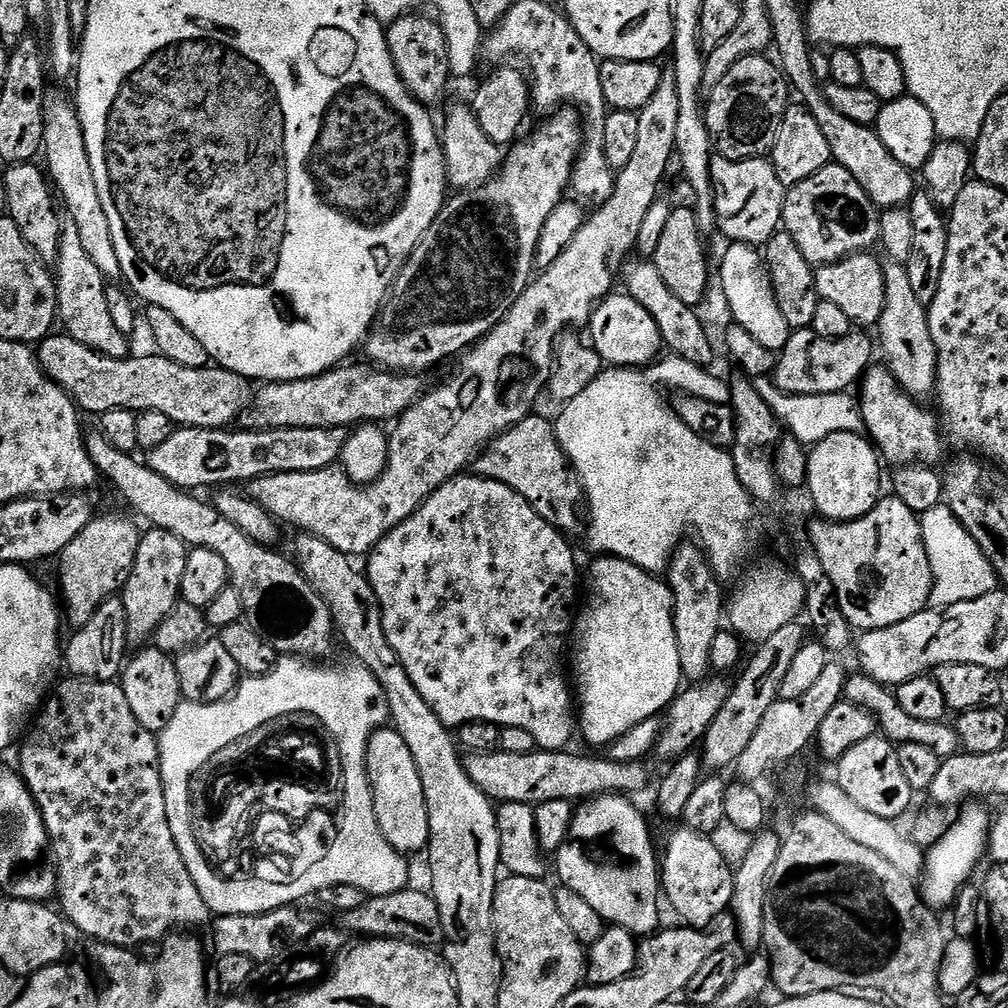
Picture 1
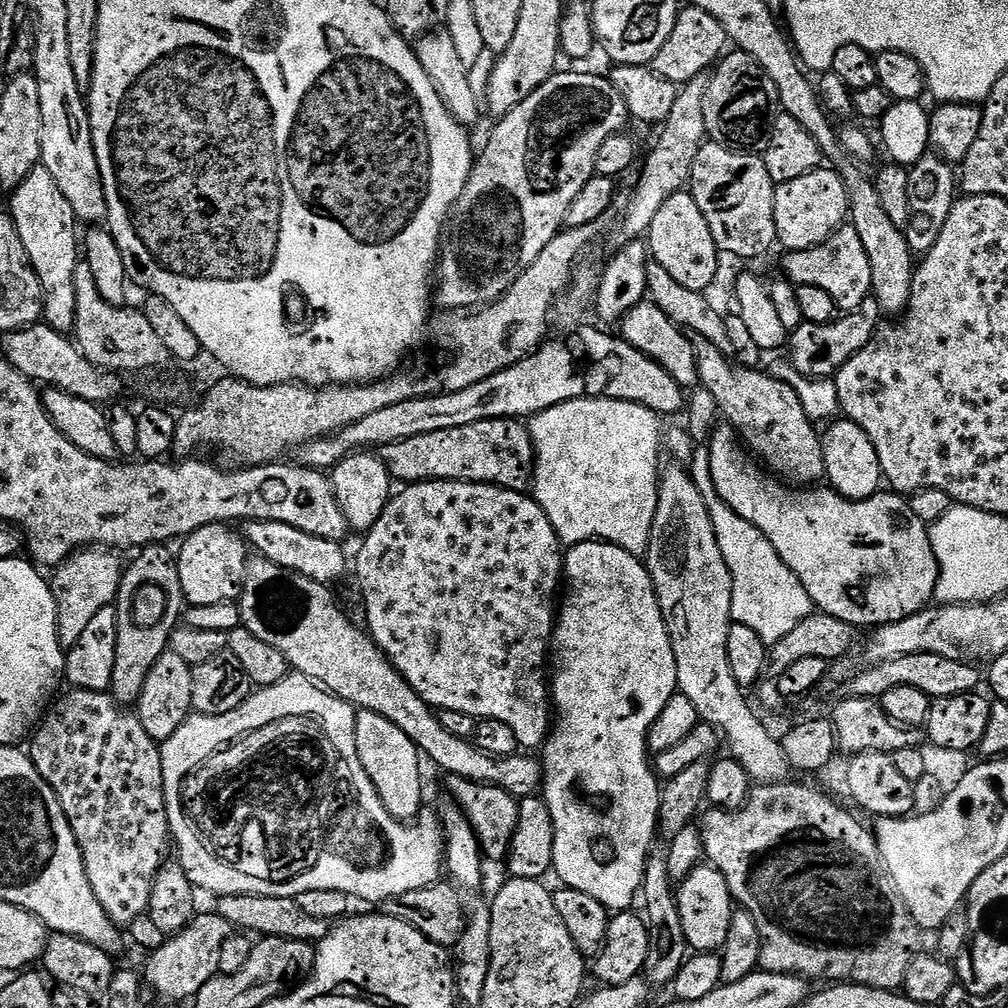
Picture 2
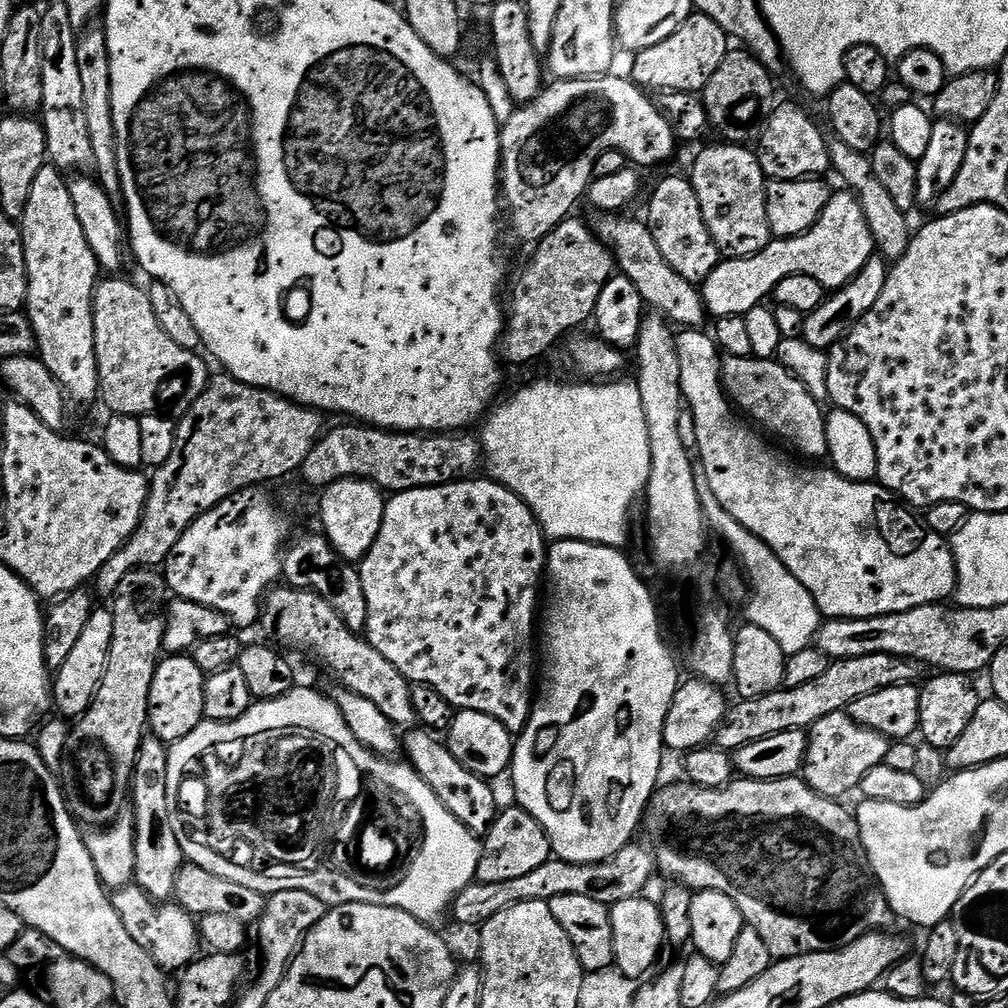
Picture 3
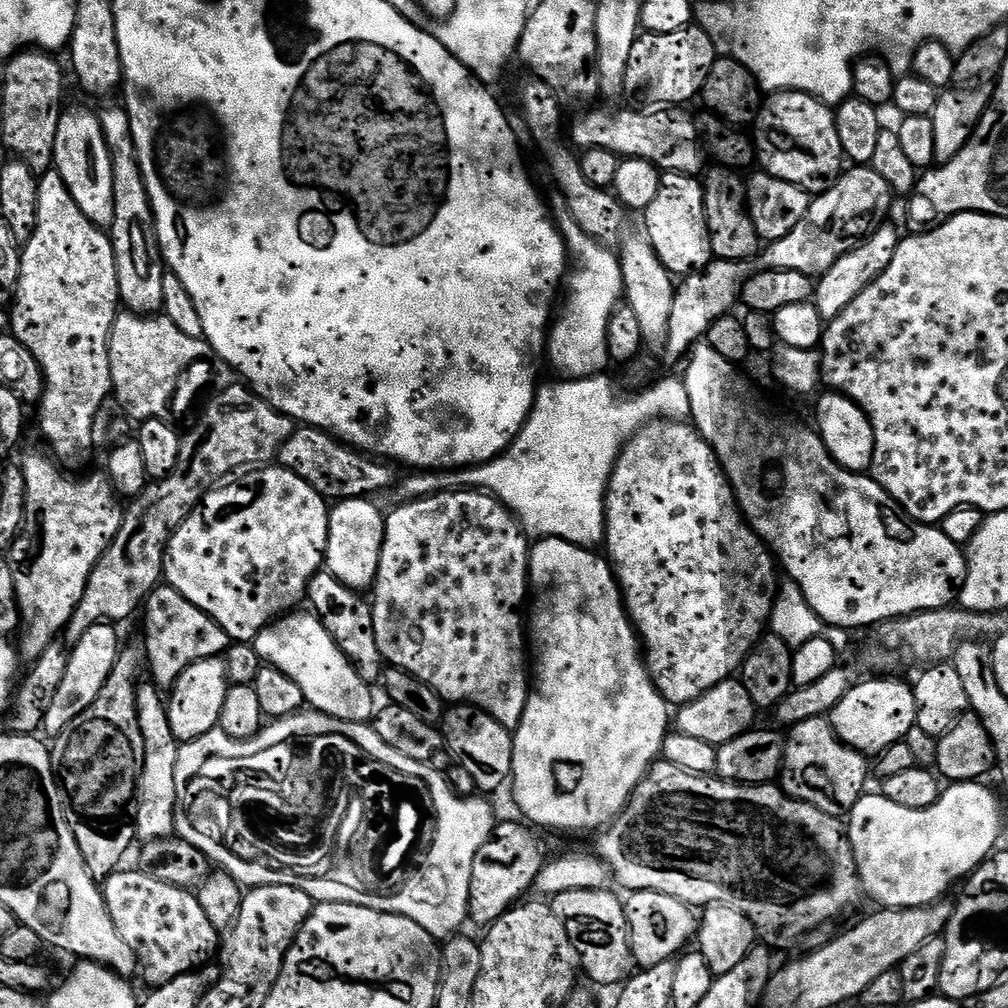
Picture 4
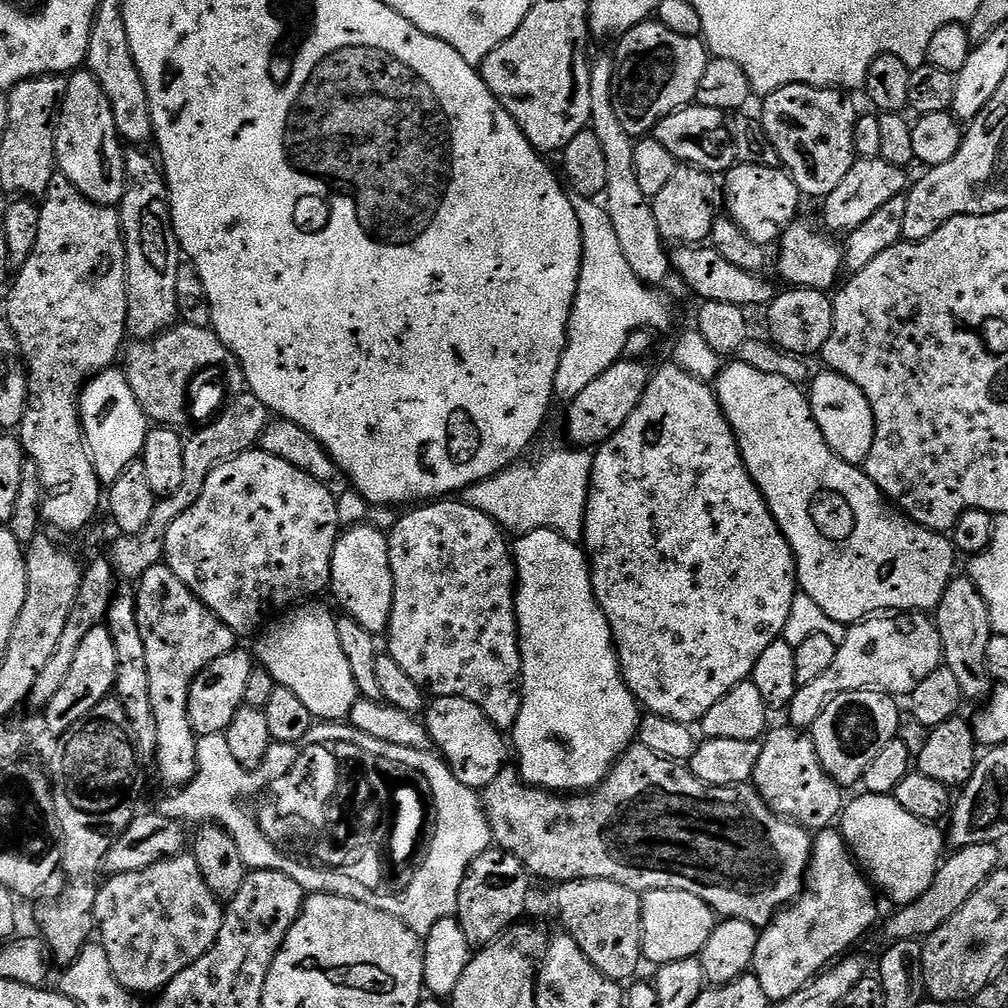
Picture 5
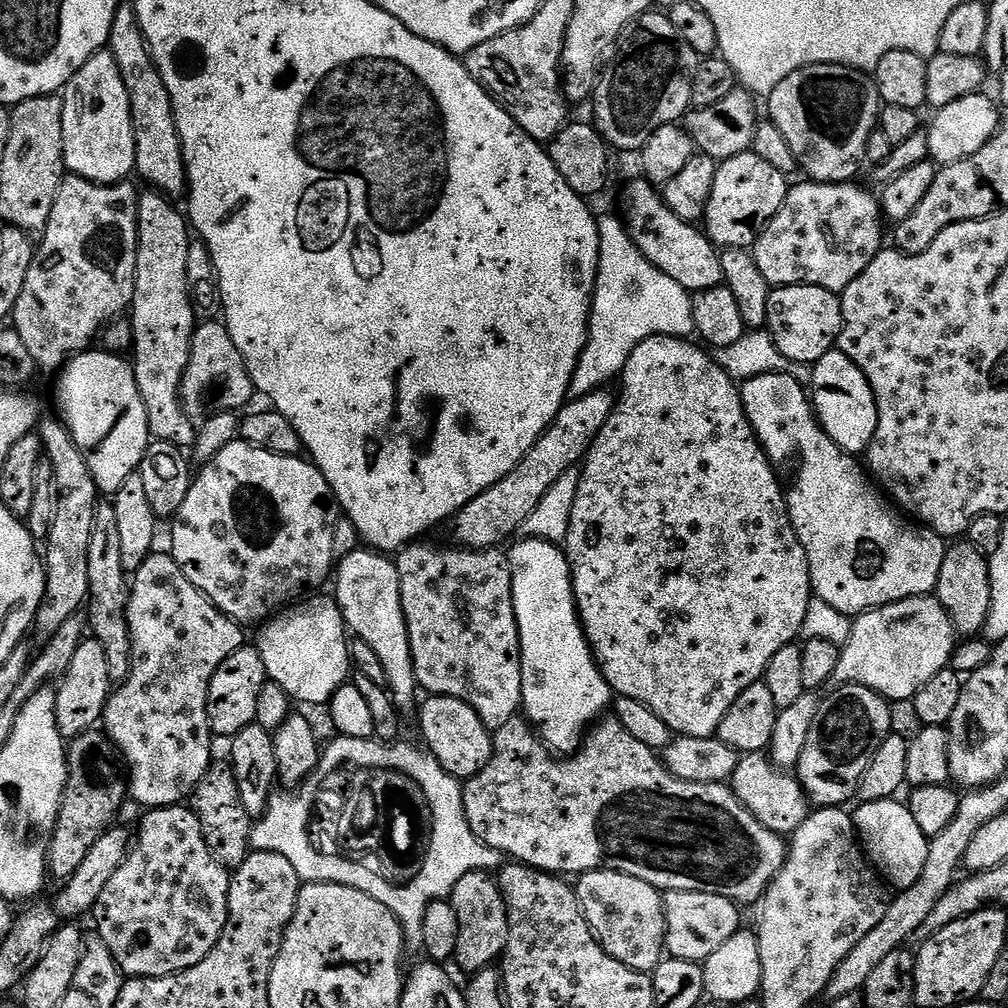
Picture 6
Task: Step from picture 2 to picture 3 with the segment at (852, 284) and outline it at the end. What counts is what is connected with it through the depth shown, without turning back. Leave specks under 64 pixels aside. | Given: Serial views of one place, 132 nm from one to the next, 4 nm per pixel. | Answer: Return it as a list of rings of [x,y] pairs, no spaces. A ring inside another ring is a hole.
[[[848,190],[839,191],[829,195],[826,210],[822,210],[818,222],[814,222],[810,231],[800,236],[773,239],[772,243],[753,256],[721,259],[702,285],[707,315],[712,318],[745,317],[750,310],[761,307],[767,296],[769,299],[775,293],[782,278],[790,278],[794,274],[806,274],[822,282],[826,290],[847,286],[862,270],[862,266],[870,262],[876,252],[876,243],[856,196]]]

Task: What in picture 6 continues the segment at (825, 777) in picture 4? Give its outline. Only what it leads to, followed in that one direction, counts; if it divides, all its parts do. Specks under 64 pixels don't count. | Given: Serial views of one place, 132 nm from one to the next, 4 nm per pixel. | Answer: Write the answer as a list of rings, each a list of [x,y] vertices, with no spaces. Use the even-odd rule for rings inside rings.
[[[767,751],[743,753],[730,781],[732,793],[766,826],[766,830],[788,838],[806,822],[810,811],[808,795],[804,793],[799,779],[791,771],[780,768],[774,763]]]

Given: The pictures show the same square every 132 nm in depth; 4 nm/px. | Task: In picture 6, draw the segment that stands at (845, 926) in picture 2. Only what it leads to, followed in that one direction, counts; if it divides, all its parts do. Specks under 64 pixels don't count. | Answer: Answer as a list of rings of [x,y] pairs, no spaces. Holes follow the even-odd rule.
[[[608,714],[596,721],[588,729],[579,752],[573,752],[561,758],[553,754],[544,745],[535,728],[527,719],[517,718],[506,722],[506,726],[495,729],[492,737],[492,757],[490,762],[477,776],[472,776],[463,785],[464,809],[466,810],[466,822],[470,822],[470,830],[486,846],[490,846],[501,857],[511,858],[513,861],[526,864],[529,868],[536,868],[539,872],[553,874],[568,874],[564,872],[593,872],[599,868],[618,870],[622,874],[634,874],[634,878],[642,878],[642,882],[650,882],[654,887],[664,892],[705,892],[706,894],[718,894],[730,898],[737,906],[744,904],[755,905],[764,895],[768,884],[779,874],[784,865],[786,855],[785,837],[776,832],[766,830],[742,802],[732,793],[727,783],[703,784],[702,782],[686,782],[678,778],[664,765],[663,759],[650,746],[642,746],[642,742],[626,731],[626,726],[616,720],[615,715]]]

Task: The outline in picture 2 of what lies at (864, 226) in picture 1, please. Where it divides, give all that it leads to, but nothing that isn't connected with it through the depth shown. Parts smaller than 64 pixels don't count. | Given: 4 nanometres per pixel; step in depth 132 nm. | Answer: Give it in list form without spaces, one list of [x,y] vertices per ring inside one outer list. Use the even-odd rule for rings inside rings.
[[[821,166],[794,182],[776,186],[774,198],[774,226],[779,247],[788,252],[810,250],[826,238],[830,238],[838,229],[845,227],[850,216],[850,197],[848,187],[839,172],[828,166]]]

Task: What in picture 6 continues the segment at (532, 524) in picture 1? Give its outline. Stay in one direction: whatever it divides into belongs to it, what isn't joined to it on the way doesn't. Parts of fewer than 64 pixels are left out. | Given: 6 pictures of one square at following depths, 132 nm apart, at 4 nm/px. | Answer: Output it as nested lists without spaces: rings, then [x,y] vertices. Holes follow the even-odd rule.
[[[413,542],[395,553],[394,563],[398,570],[398,582],[402,594],[402,610],[406,618],[406,630],[410,634],[410,654],[414,658],[414,674],[417,685],[425,688],[425,693],[434,696],[449,696],[466,702],[482,718],[482,722],[490,730],[506,726],[506,722],[517,719],[524,699],[522,698],[522,658],[520,657],[520,631],[514,614],[514,598],[512,597],[512,571],[508,565],[507,555],[500,548],[482,548],[479,550],[461,550],[459,547],[435,548],[425,542]]]

